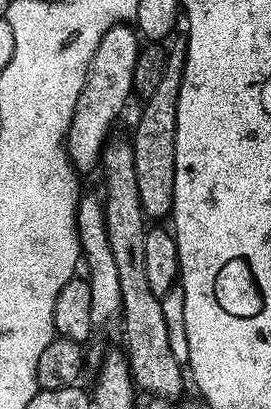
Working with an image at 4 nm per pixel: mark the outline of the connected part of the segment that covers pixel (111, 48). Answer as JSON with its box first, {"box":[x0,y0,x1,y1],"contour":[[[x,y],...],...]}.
{"box":[67,25,139,173],"contour":[[[118,25],[107,29],[99,41],[99,49],[89,59],[89,68],[83,89],[73,110],[73,120],[67,136],[69,158],[78,172],[84,173],[98,166],[101,150],[110,138],[109,130],[117,119],[117,114],[125,107],[129,95],[134,94],[133,74],[139,50],[139,35],[132,26]]]}

